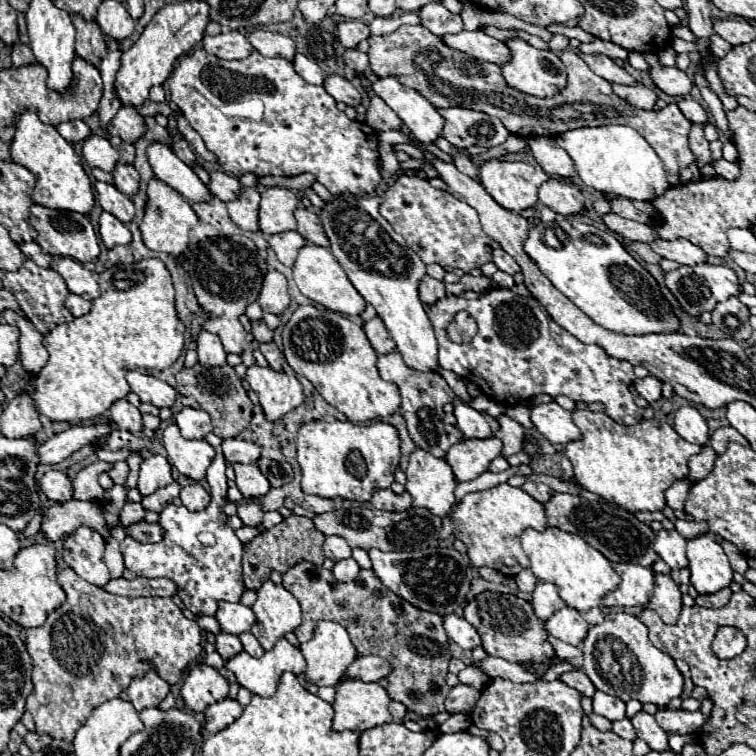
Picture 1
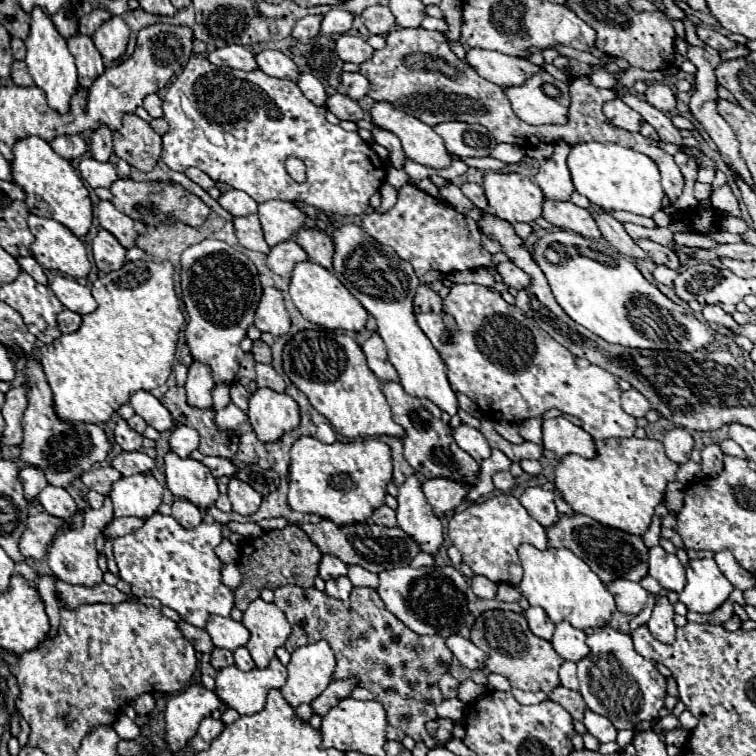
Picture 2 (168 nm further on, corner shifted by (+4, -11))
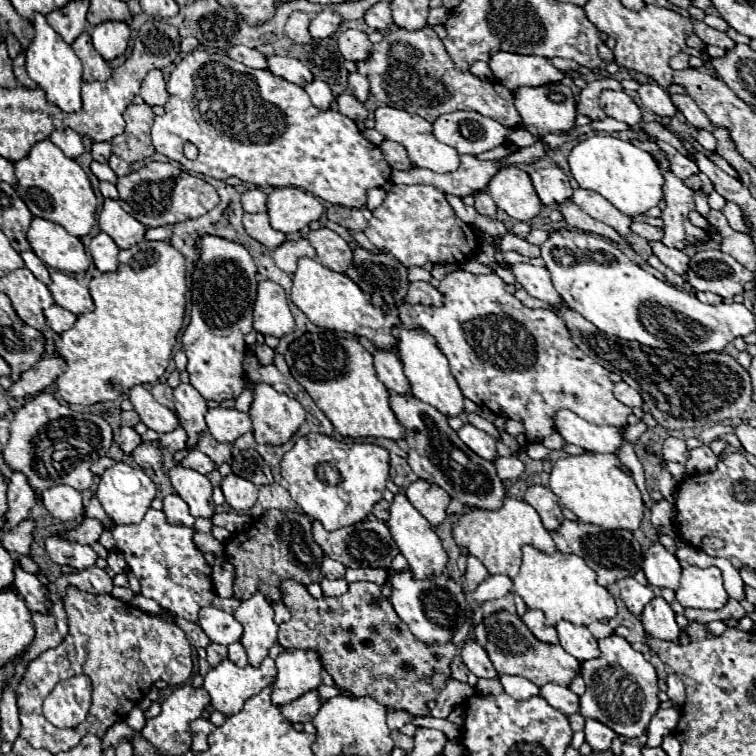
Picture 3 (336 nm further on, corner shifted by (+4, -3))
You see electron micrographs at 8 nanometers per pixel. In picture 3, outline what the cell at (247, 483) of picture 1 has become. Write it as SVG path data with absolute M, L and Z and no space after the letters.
M234 473L226 475L222 479L222 491L224 491L224 497L226 501L236 509L236 511L248 511L254 507L256 499L258 499L258 487L248 481L248 479L242 479Z

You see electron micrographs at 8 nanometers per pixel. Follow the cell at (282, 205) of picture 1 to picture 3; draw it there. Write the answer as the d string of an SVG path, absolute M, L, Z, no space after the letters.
M276 187L268 193L268 217L276 231L286 235L302 231L310 221L320 219L324 207L320 199L296 187Z

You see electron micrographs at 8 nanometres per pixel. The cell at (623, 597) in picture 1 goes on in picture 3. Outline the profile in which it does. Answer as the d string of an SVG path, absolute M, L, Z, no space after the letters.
M624 577L620 581L616 581L616 585L620 587L620 599L624 601L624 605L634 613L634 615L640 615L644 605L648 601L654 599L654 591L646 585L640 585L634 577Z

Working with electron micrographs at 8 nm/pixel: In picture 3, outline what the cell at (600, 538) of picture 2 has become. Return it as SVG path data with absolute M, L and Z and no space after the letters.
M564 519L560 523L560 527L556 531L552 531L552 539L554 539L558 551L568 551L568 553L580 555L588 563L588 567L594 569L594 573L598 575L598 583L604 587L622 577L632 577L640 569L640 563L642 563L640 543L636 541L636 537L630 531L624 531L624 529L608 531L608 529L602 529L600 525Z

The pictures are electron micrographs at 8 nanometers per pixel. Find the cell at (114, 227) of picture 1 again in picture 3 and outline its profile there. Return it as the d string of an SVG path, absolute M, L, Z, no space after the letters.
M98 233L92 243L90 243L90 253L94 259L94 265L100 271L116 271L118 267L118 245L114 243L114 239L106 233Z

